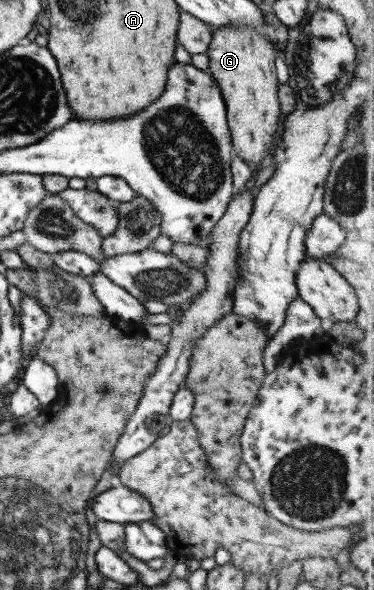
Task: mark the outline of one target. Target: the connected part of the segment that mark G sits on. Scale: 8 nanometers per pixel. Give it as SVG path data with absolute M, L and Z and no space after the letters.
M218 28L213 32L211 42L206 49L208 68L206 72L216 80L220 94L226 105L226 123L230 132L232 152L242 157L252 171L268 153L272 135L276 131L279 117L277 97L278 79L275 74L274 49L271 42L257 28Z

